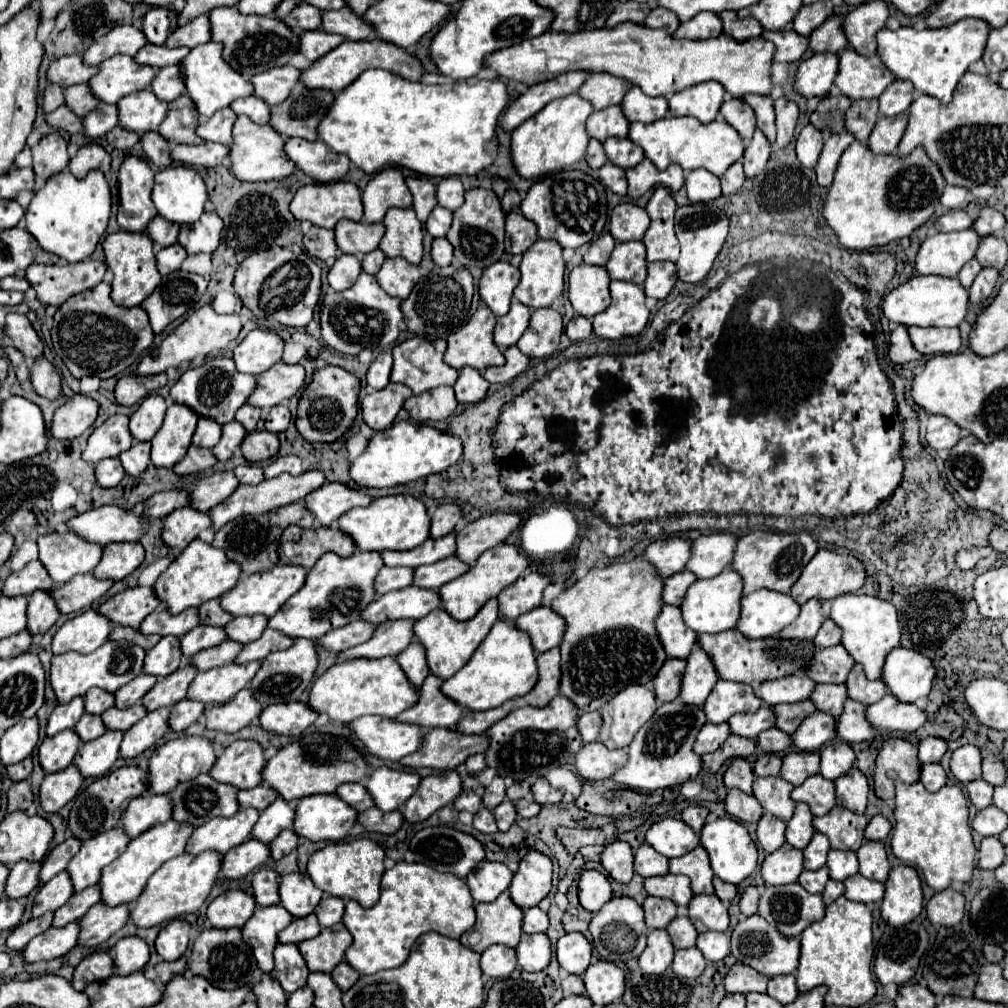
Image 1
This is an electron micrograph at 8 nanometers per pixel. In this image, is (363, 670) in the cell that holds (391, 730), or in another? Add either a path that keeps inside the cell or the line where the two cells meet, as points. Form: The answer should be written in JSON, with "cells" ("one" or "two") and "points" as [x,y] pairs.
{"cells":"two","points":[[349,724],[350,722],[356,721],[358,718],[367,715],[376,715],[383,716],[384,718],[388,717],[396,719]]}

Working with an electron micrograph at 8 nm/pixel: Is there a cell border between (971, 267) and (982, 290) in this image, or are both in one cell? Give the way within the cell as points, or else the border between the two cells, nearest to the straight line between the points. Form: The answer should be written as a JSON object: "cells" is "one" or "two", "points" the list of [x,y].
{"cells":"two","points":[[969,289],[972,287],[972,284],[974,283],[976,276],[978,276],[978,274],[980,274],[980,272],[983,270],[983,267]]}

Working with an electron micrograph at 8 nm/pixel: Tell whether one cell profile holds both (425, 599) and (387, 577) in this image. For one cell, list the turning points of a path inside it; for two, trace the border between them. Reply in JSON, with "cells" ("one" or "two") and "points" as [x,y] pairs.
{"cells":"two","points":[[362,618],[364,610],[367,610],[368,606],[375,602],[379,595],[402,590],[402,588],[413,585]]}

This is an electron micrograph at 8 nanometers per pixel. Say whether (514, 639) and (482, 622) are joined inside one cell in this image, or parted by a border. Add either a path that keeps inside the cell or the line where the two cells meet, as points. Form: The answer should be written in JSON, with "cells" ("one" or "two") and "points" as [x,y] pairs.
{"cells":"two","points":[[458,671],[467,665],[468,660],[470,660],[472,654],[475,654],[484,638],[487,638],[488,632],[490,632],[494,622],[499,617]]}

